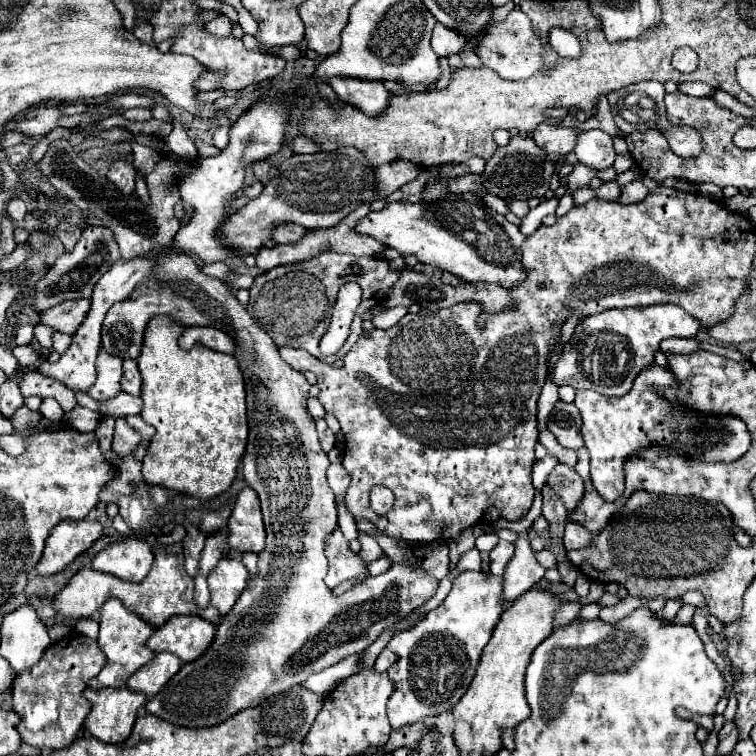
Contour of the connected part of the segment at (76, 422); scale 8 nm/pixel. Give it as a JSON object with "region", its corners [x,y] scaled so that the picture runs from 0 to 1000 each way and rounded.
{"region":[[[104,536],[86,546],[85,553],[98,567],[107,571],[126,570],[134,556],[132,548]]]}

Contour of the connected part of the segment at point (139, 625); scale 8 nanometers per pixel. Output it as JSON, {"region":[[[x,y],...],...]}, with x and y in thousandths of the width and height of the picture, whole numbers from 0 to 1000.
{"region":[[[142,792],[142,798],[134,803],[134,832],[131,832],[131,856],[142,866],[142,880],[136,888],[118,901],[120,911],[136,911],[136,909],[163,909],[168,898],[189,882],[194,874],[205,869],[205,864],[192,853],[194,845],[202,840],[205,829],[192,824],[184,813],[165,806],[165,800],[157,792]]]}

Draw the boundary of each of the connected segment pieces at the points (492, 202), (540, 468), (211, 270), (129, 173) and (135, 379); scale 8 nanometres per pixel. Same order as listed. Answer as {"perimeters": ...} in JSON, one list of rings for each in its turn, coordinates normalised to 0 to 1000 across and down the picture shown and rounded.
{"perimeters":[[[[642,258],[642,261],[639,261],[639,266],[642,266],[652,279],[657,279],[657,282],[663,282],[663,284],[671,284],[671,282],[673,282],[671,269],[668,269],[665,263],[655,261],[655,258]]],[[[721,602],[718,607],[713,607],[708,615],[705,615],[705,644],[708,647],[716,647],[721,639],[724,639],[724,631],[726,631],[726,623],[739,612],[739,607],[734,602]]],[[[276,348],[276,351],[271,351],[271,353],[269,353],[269,361],[274,361],[274,364],[282,364],[282,366],[292,369],[292,366],[298,366],[298,364],[303,361],[303,353],[300,353],[298,348]]],[[[155,210],[144,218],[142,237],[163,255],[163,258],[176,258],[179,255],[179,224],[165,213]]],[[[165,475],[163,478],[163,504],[160,512],[165,520],[173,522],[187,522],[187,493],[181,488],[181,478],[179,475]]]]}

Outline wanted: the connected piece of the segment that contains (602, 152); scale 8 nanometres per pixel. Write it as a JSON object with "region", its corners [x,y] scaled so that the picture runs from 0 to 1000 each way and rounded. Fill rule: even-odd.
{"region":[[[782,171],[766,179],[761,205],[766,216],[776,218],[779,224],[806,224],[813,213],[813,197],[811,197],[811,184],[795,171]]]}

